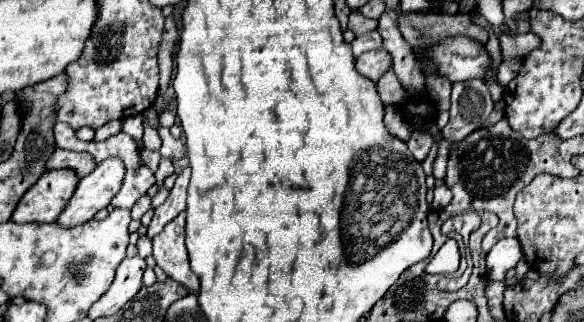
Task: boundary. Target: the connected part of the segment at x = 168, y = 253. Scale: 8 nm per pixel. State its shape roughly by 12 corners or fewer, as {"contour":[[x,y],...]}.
{"contour":[[183,212],[153,238],[153,256],[191,292],[199,278],[185,250]]}

